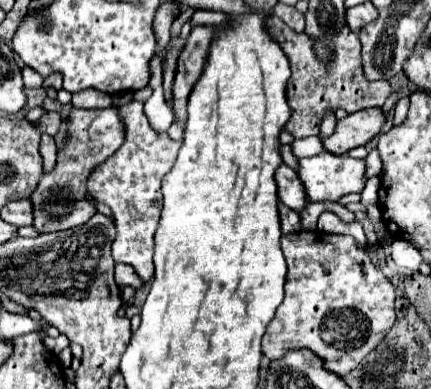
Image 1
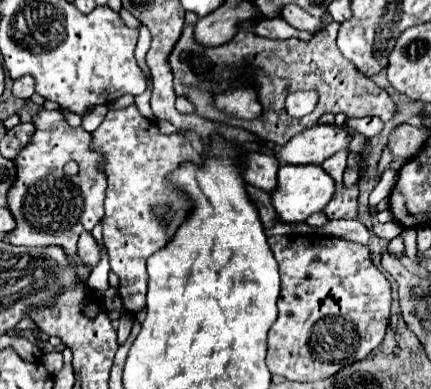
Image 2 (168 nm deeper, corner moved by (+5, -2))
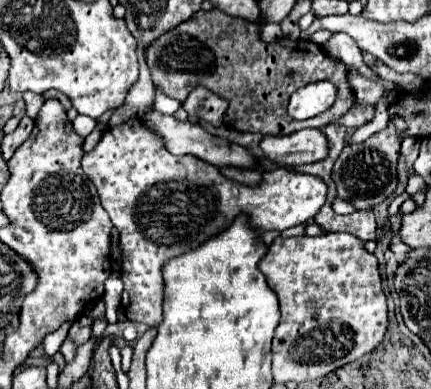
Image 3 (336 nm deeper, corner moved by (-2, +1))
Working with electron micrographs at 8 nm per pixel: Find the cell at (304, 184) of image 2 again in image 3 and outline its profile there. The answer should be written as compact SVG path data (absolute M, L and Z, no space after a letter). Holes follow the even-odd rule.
M134 117L124 121L122 125L108 127L98 141L98 145L82 157L81 166L88 179L96 185L102 207L108 211L112 225L120 231L120 249L122 249L122 309L130 321L146 323L148 327L156 327L162 319L162 295L164 283L160 275L160 267L166 259L178 257L186 251L192 251L202 241L206 241L212 233L220 233L226 229L238 213L246 213L250 223L258 231L284 231L288 227L306 223L312 219L326 201L328 185L320 181L320 177L312 177L308 173L288 171L284 167L274 171L264 171L262 183L258 187L246 187L236 181L222 177L218 167L200 161L198 157L176 157L164 149L164 143L158 141L158 133L146 129L146 125Z

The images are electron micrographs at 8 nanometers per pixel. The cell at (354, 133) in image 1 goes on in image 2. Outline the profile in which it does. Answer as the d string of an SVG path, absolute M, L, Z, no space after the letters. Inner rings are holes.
M317 124L295 134L287 144L275 146L275 158L281 164L321 164L349 144L349 134L343 126Z

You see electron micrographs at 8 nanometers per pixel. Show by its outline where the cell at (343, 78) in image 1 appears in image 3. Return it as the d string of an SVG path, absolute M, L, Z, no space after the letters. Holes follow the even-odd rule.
M218 9L198 11L176 29L164 33L152 45L146 45L146 57L154 85L162 87L168 97L184 101L192 89L206 87L226 99L228 109L224 113L224 125L238 131L290 135L306 127L324 127L338 121L348 111L354 97L354 89L348 81L350 69L346 63L328 55L316 43L304 39L292 41L286 37L264 43L260 37L260 25L228 17ZM320 79L328 79L336 85L336 105L308 121L288 117L286 103L290 93Z

